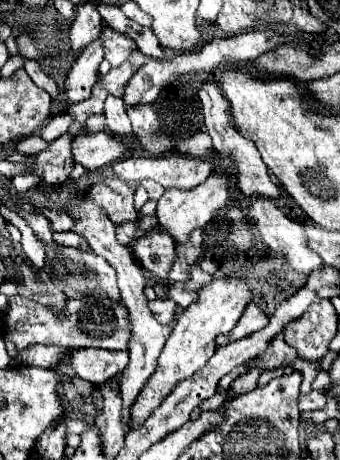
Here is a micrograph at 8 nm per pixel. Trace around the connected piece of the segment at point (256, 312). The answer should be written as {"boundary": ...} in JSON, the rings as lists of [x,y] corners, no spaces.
{"boundary":[[[250,303],[250,305],[244,309],[244,313],[242,313],[240,321],[236,323],[236,327],[234,327],[230,333],[220,335],[216,341],[218,341],[218,345],[222,347],[222,345],[226,345],[226,343],[230,343],[230,341],[248,337],[248,335],[264,329],[266,325],[268,325],[268,313],[266,313],[262,307],[258,307],[256,303]]]}

